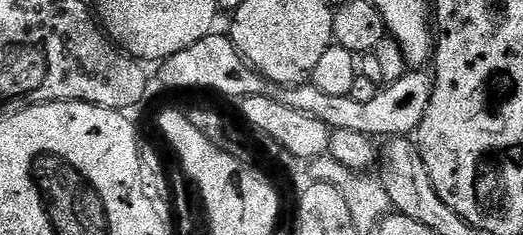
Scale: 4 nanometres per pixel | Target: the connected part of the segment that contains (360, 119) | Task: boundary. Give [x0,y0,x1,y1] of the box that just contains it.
[159,32,434,140]

